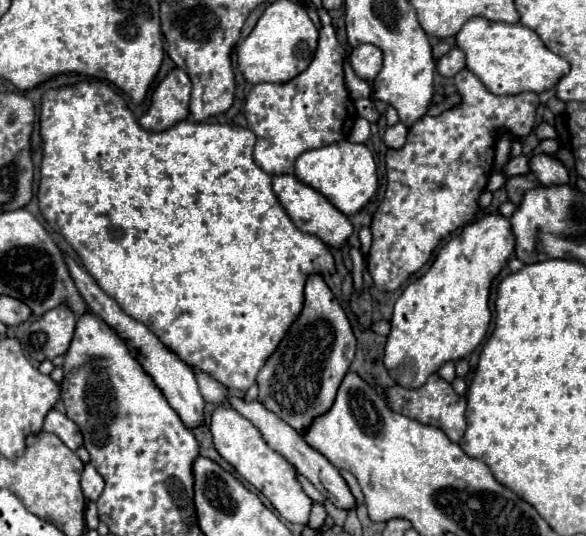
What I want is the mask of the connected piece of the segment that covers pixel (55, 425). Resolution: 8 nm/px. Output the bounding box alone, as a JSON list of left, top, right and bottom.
[42,409,82,451]

